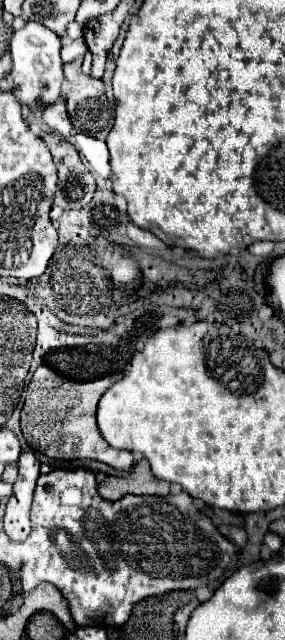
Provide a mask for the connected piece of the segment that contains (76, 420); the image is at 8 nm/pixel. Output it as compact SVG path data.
M39 366L27 384L27 398L21 410L21 432L25 436L25 442L47 458L91 458L105 462L117 470L129 470L133 466L133 454L127 450L111 448L103 440L95 420L99 398L119 378L123 378L123 372L101 376L101 380L65 380L65 376L59 376L49 366Z

